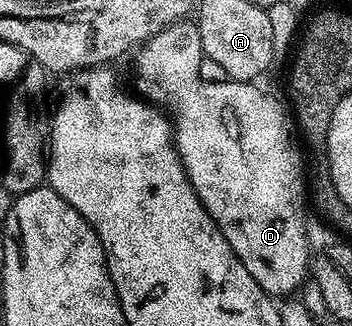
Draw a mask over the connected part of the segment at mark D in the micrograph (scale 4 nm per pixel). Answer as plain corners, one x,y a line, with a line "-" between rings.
188,20
176,21
160,29
136,50
135,56
141,89
146,93
142,94
171,118
177,153
181,156
185,174
203,207
211,219
215,219
227,243
231,243
231,251
235,251
243,267
251,271
251,279
255,279
270,297
285,299
296,294
293,292
311,273
309,233
305,230
307,181
301,178
301,153
293,142
290,118
289,121
285,118
280,103
268,97
257,83
232,79
204,81
201,78
201,36
196,24

